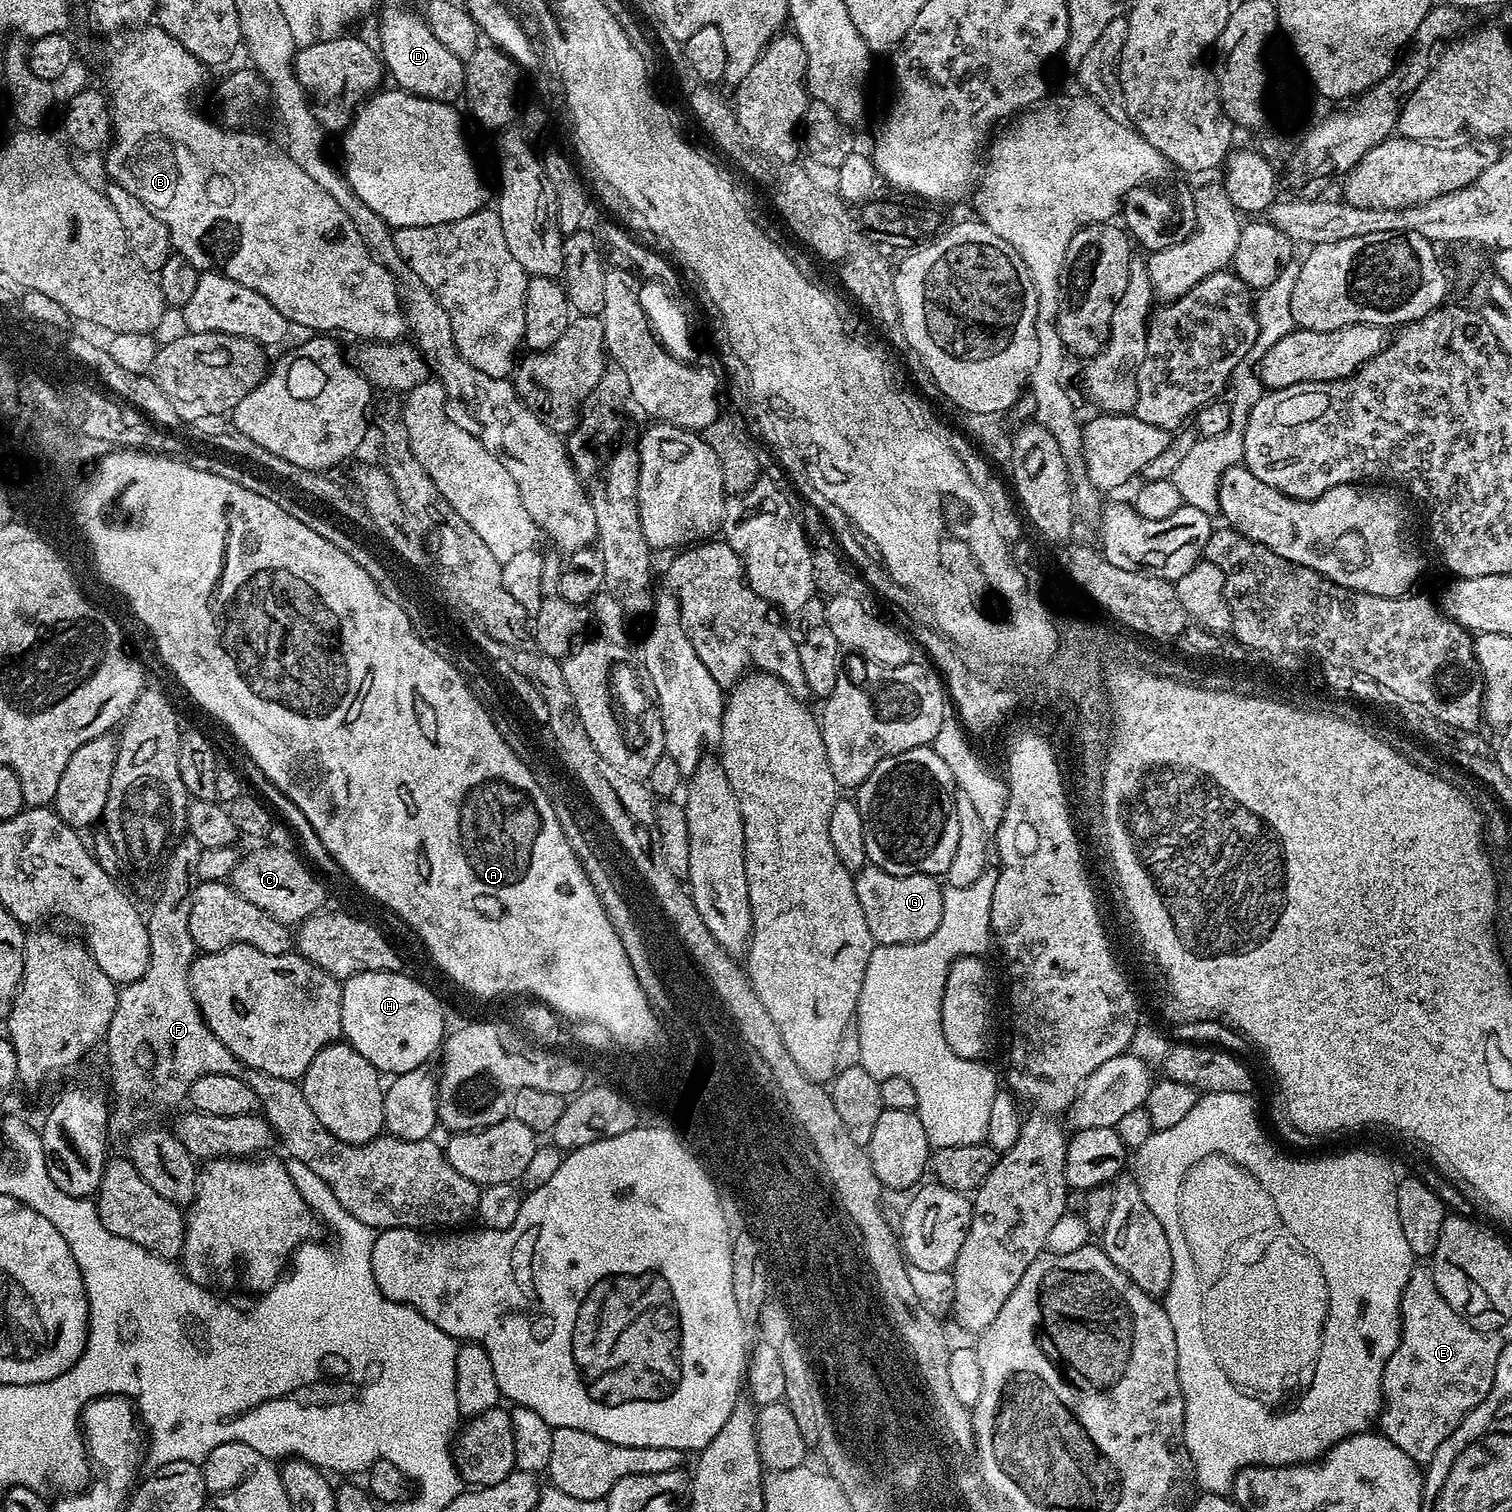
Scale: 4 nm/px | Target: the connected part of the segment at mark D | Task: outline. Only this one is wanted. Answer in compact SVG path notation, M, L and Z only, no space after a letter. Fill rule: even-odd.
M388 4L380 12L380 44L378 51L383 59L384 67L389 77L393 76L395 87L421 96L427 100L443 100L445 102L456 102L464 94L464 61L459 60L449 50L446 50L442 43L434 38L430 26L424 20L419 11L411 12L408 8L403 8L400 4Z

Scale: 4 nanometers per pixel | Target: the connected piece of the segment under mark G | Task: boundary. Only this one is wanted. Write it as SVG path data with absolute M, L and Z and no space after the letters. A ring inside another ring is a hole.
M865 866L855 873L854 879L858 902L862 902L862 914L866 914L866 926L870 926L870 934L877 945L913 944L925 940L938 928L938 922L942 920L944 888L937 877L926 874L895 876L881 868Z

